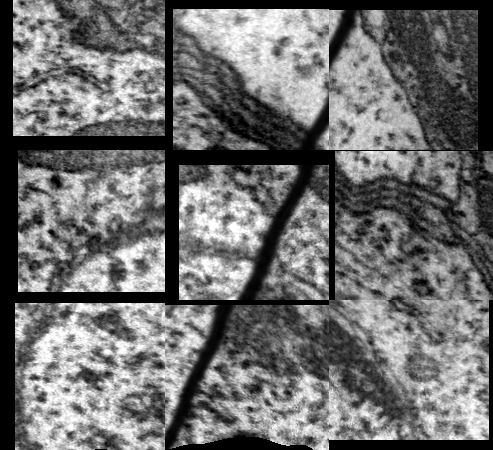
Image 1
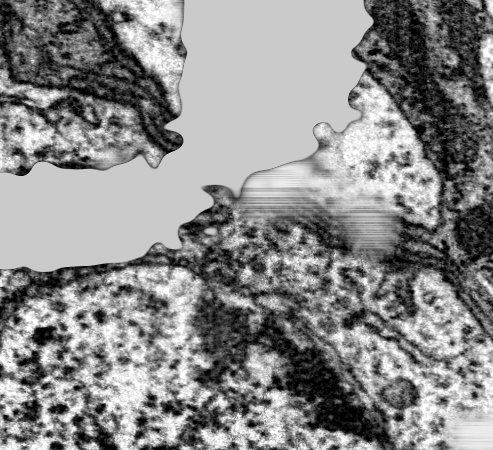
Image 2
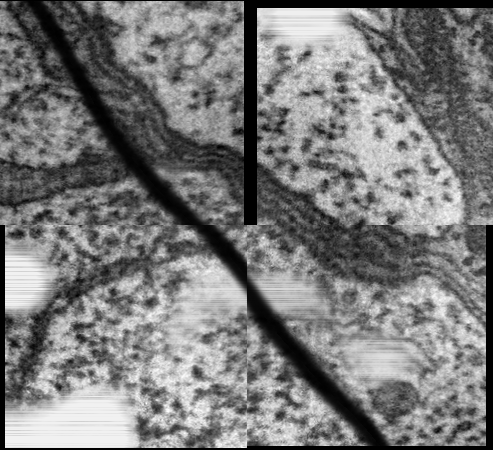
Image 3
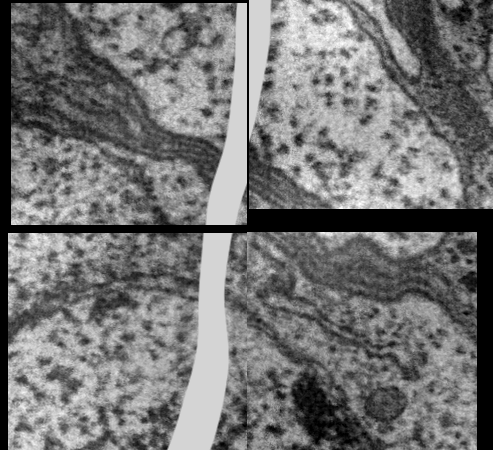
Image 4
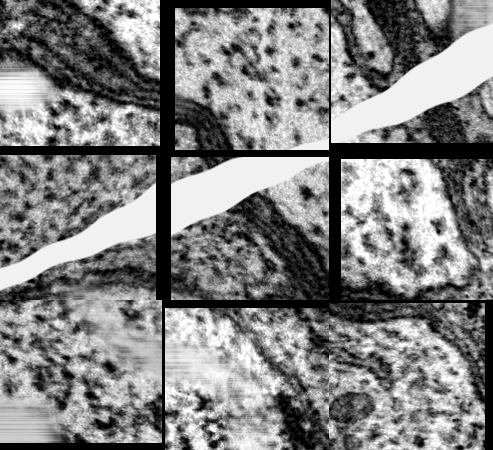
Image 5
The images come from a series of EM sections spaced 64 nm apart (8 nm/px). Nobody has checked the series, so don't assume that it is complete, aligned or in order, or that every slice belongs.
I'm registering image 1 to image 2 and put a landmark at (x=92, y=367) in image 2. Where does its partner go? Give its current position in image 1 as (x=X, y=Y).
(x=153, y=348)

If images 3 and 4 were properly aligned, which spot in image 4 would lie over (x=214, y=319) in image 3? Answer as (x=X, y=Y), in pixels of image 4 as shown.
(x=159, y=339)

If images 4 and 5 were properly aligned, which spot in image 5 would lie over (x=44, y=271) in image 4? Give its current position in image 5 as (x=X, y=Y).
(x=12, y=240)

